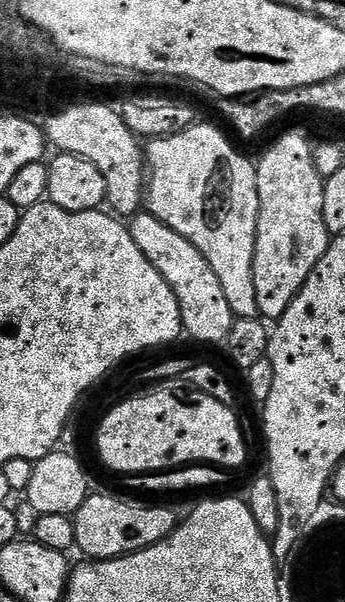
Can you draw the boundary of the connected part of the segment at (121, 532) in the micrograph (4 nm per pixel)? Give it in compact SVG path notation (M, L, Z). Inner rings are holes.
M94 491L85 501L83 502L83 506L79 506L79 510L74 512L73 515L73 525L75 526L75 548L79 553L82 552L82 557L88 558L90 561L96 562L98 560L114 560L115 558L119 558L120 556L130 556L131 554L135 554L137 549L145 548L146 546L151 546L152 548L157 547L159 542L163 542L164 540L168 540L172 534L172 531L175 530L175 526L178 522L178 513L173 513L171 509L165 508L164 505L154 506L153 508L148 509L140 509L137 501L133 500L132 495L125 494L125 496L116 496L113 492L97 492Z

